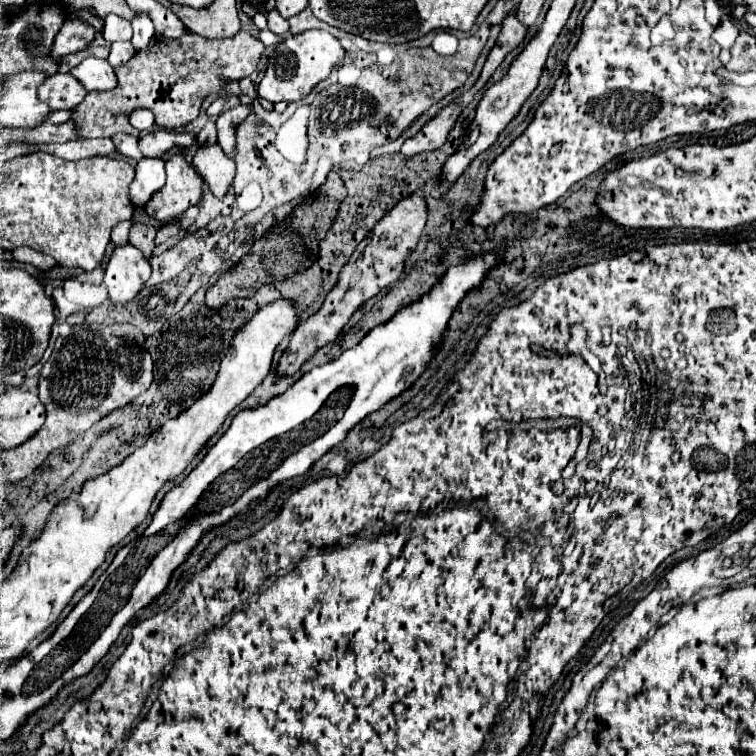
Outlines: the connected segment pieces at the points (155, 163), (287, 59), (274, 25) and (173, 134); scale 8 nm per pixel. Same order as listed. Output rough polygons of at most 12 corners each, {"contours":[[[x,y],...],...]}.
{"contours":[[[143,159],[129,189],[135,209],[165,185],[165,161]],[[327,31],[275,47],[257,93],[301,101],[345,57]],[[279,11],[267,15],[269,29],[275,35],[289,32],[287,19]],[[151,131],[139,139],[145,157],[163,157],[187,149],[195,133]]]}

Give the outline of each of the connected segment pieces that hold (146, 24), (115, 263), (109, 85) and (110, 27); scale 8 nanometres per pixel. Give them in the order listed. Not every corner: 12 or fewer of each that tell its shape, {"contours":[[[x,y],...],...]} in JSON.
{"contours":[[[137,13],[133,47],[143,51],[155,33],[147,13]],[[133,245],[115,247],[105,269],[109,299],[137,297],[151,265]],[[89,57],[71,75],[87,91],[111,91],[117,77],[109,61]],[[107,15],[103,39],[129,41],[131,23],[117,15]]]}

